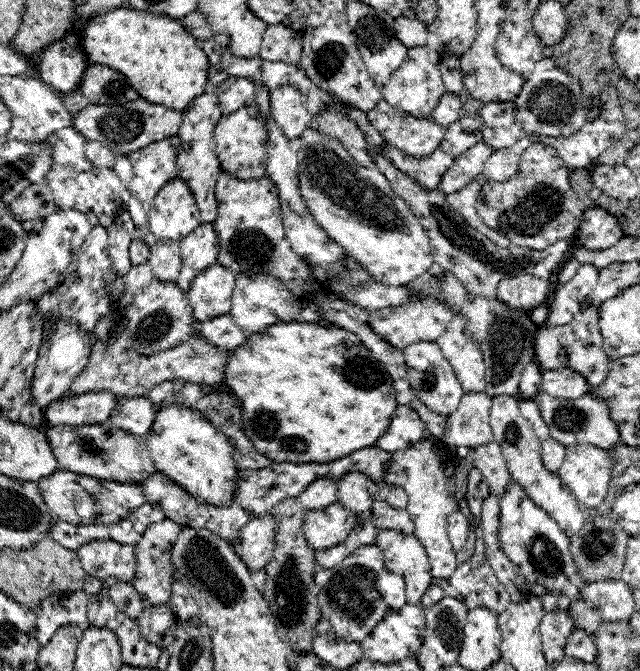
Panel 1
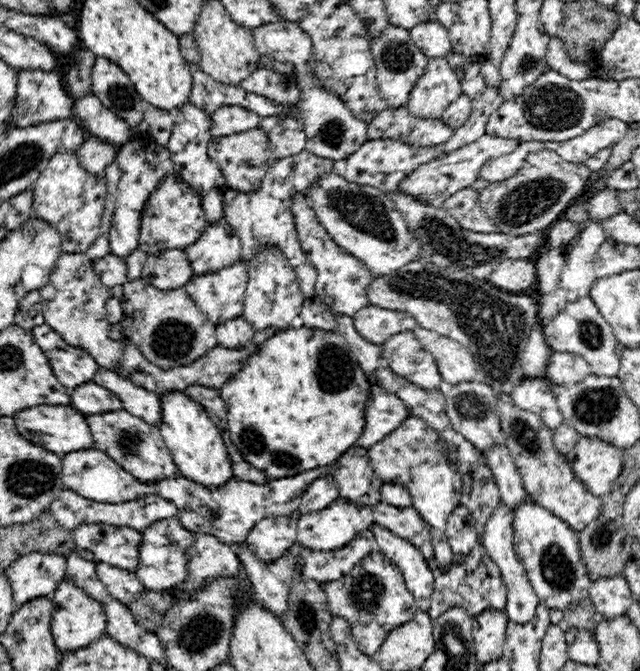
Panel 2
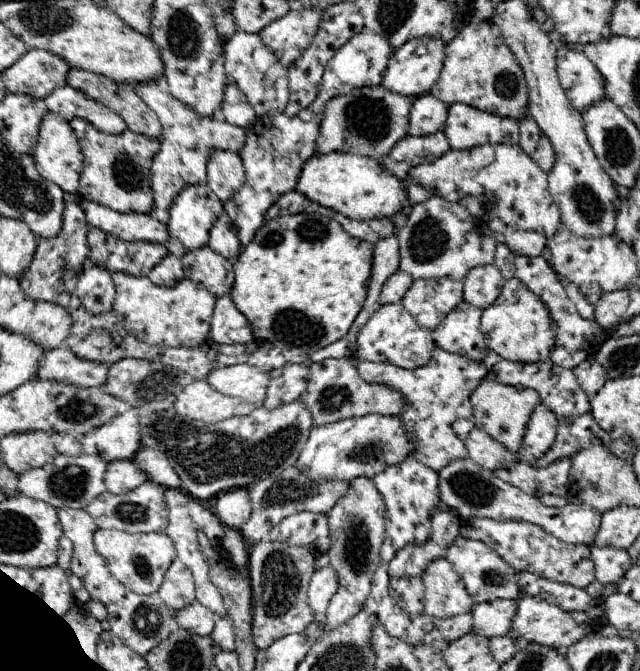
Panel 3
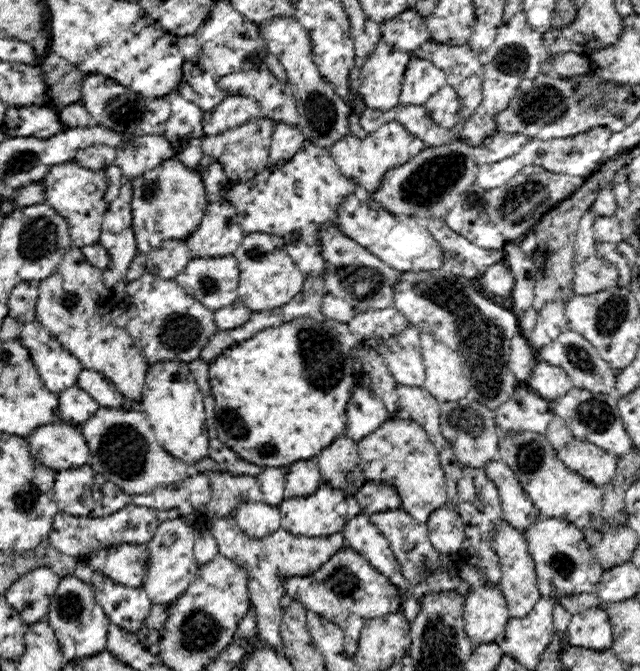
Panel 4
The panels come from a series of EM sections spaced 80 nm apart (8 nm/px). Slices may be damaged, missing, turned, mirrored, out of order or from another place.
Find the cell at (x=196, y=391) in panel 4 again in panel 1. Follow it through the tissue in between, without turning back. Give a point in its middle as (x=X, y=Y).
(x=187, y=450)

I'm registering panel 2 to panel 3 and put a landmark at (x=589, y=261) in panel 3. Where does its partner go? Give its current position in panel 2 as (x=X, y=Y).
(x=72, y=210)

